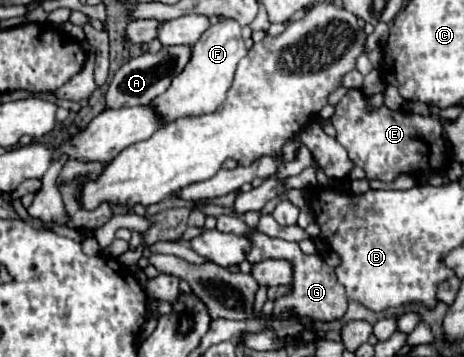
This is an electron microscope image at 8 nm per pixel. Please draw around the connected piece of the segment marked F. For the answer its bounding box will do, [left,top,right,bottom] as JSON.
[152,18,246,122]

